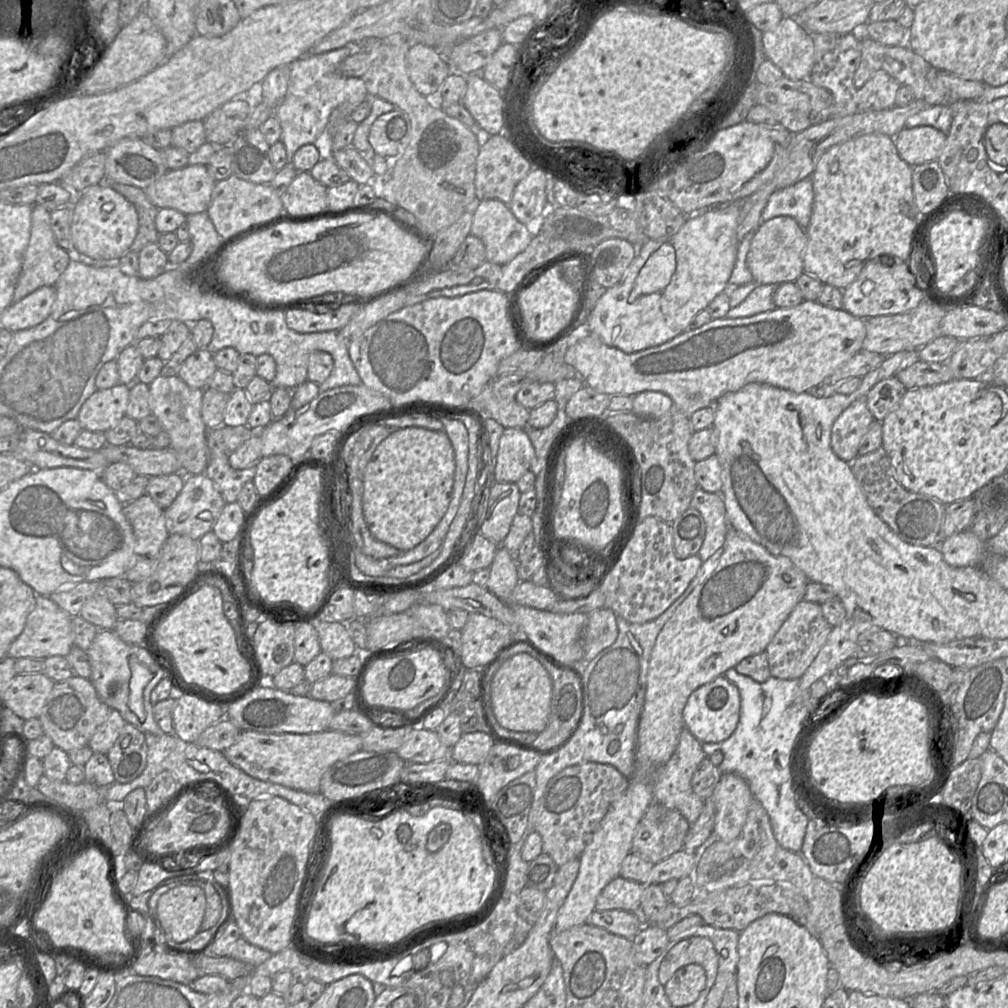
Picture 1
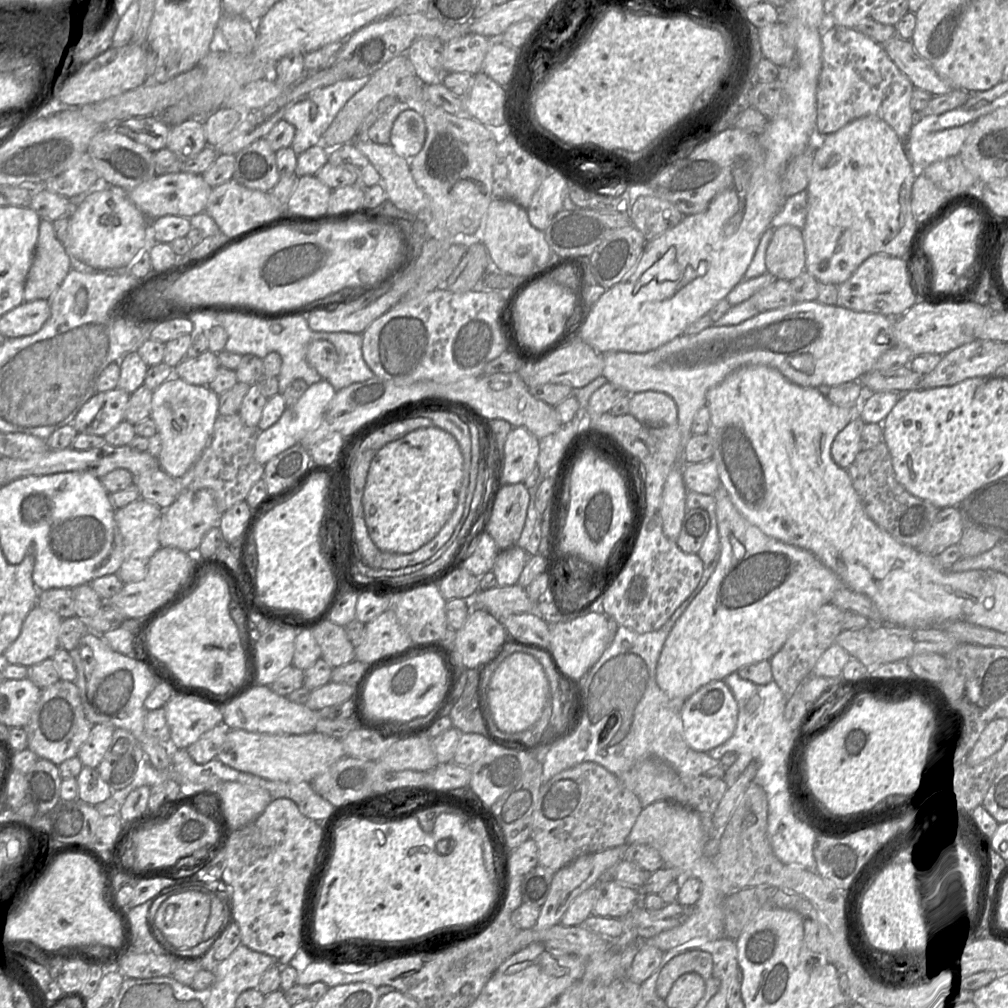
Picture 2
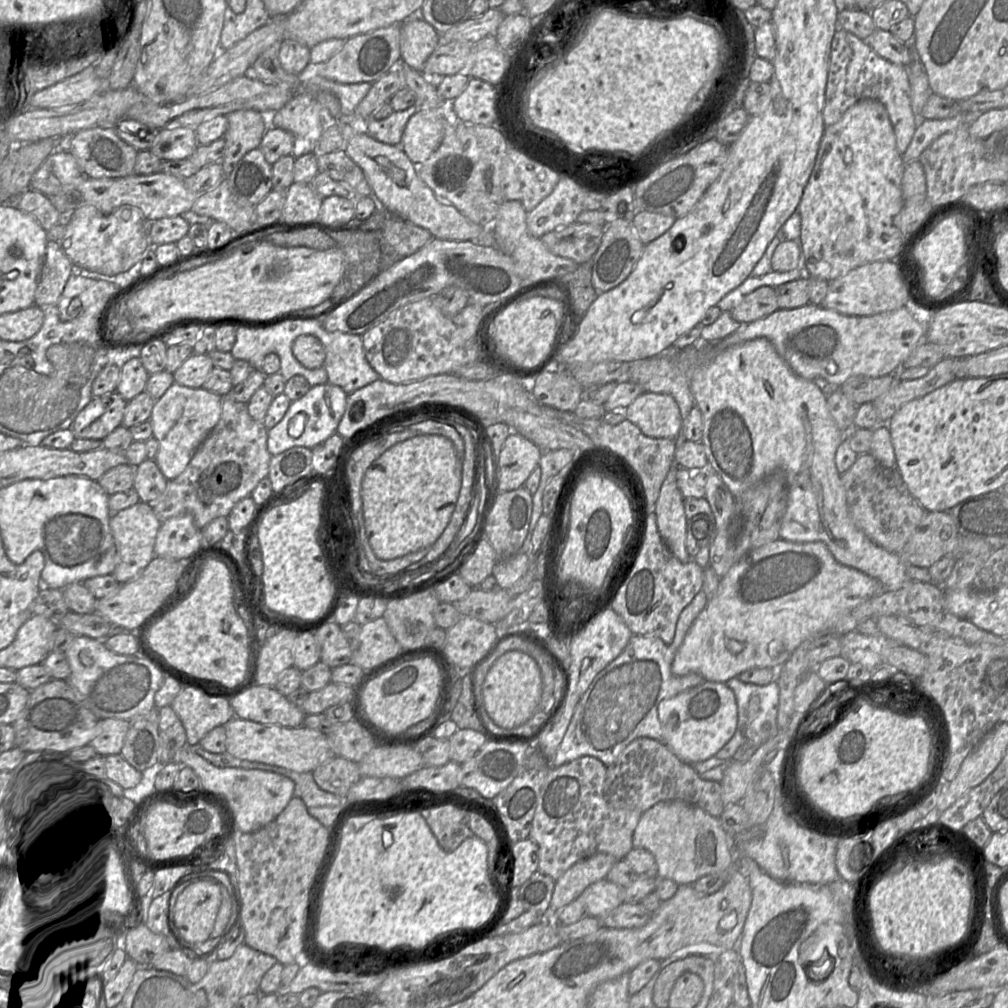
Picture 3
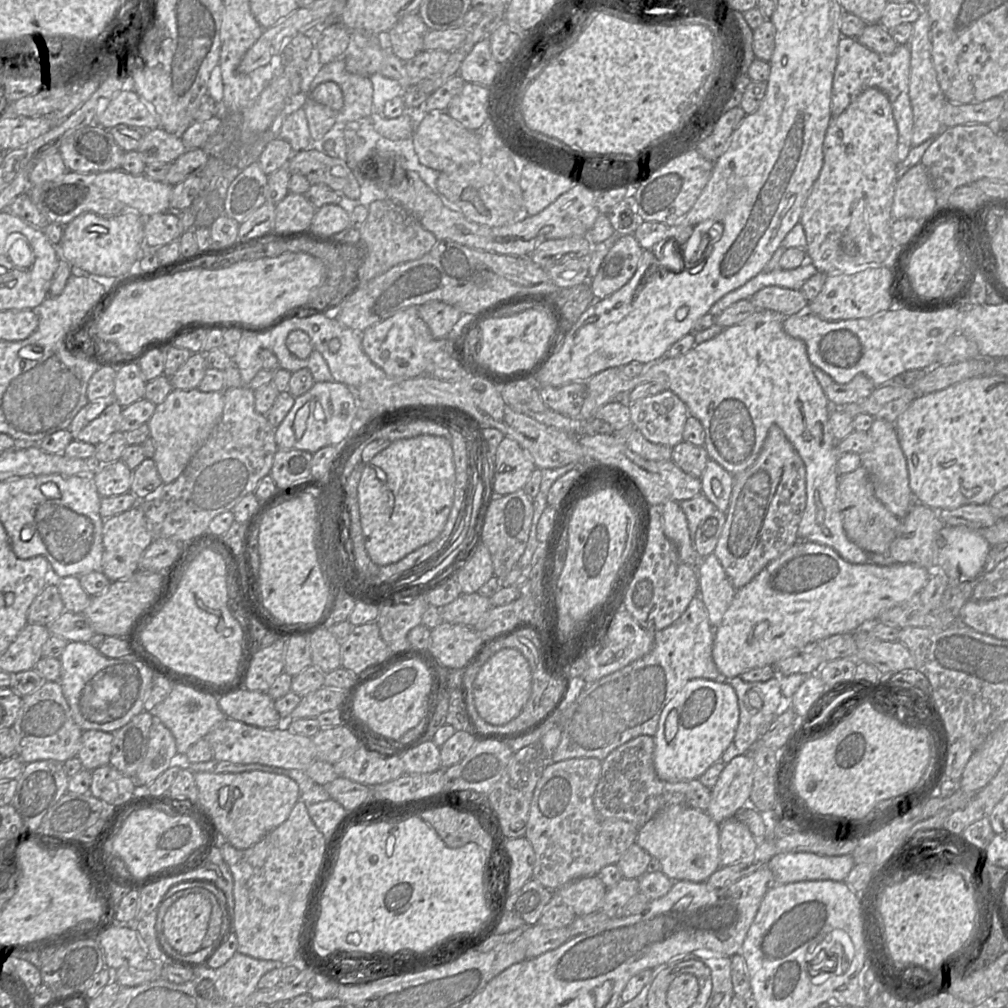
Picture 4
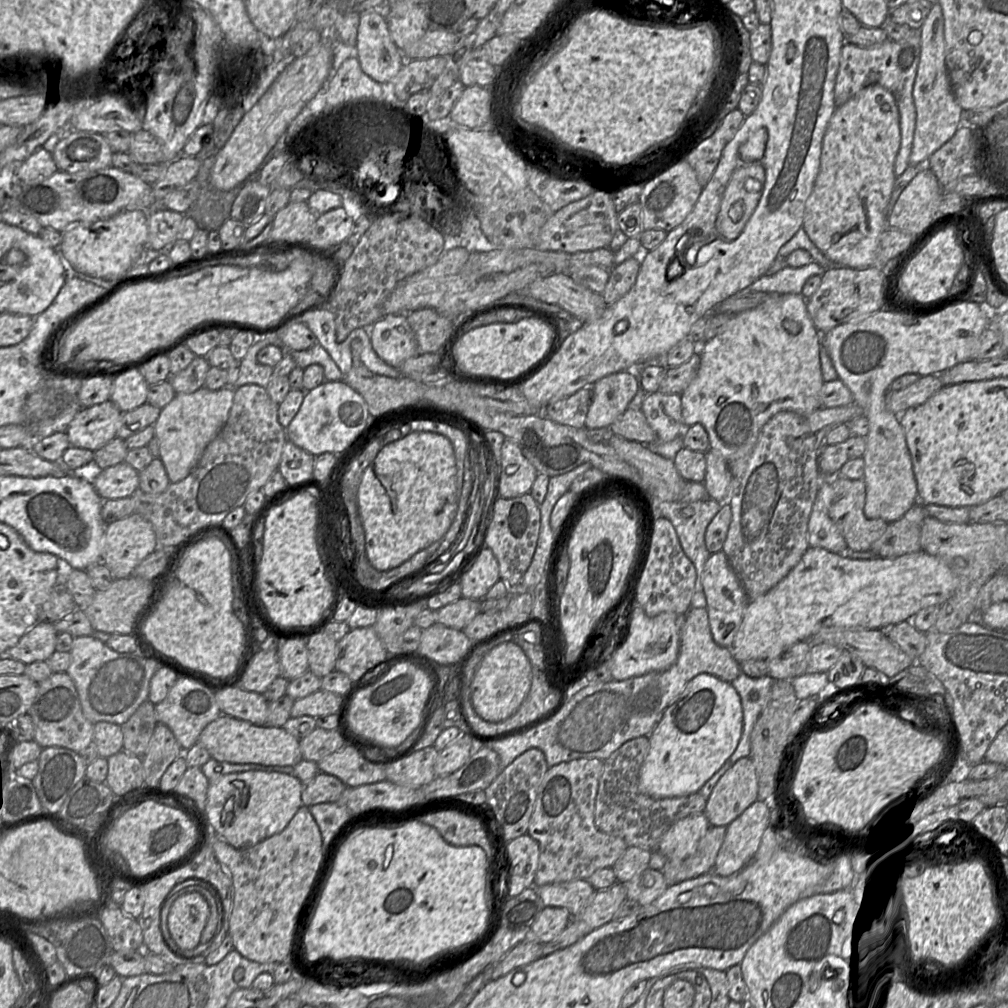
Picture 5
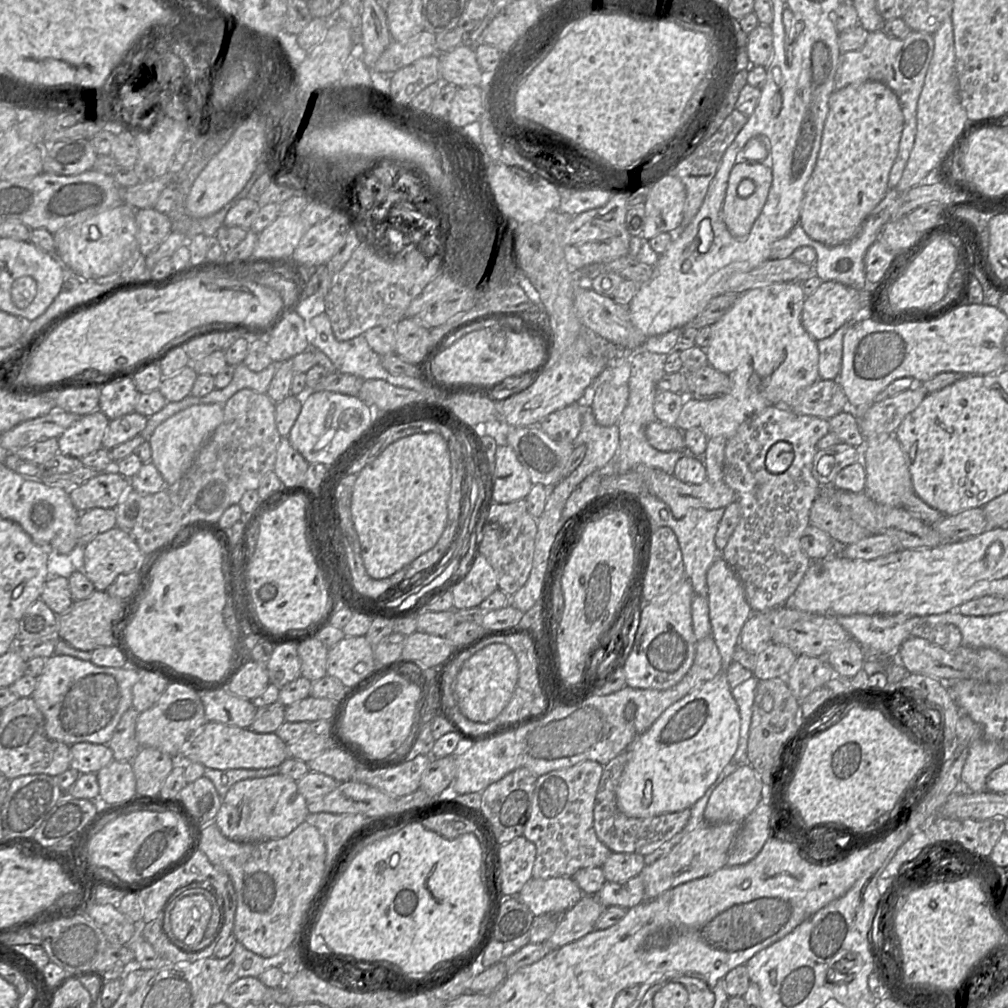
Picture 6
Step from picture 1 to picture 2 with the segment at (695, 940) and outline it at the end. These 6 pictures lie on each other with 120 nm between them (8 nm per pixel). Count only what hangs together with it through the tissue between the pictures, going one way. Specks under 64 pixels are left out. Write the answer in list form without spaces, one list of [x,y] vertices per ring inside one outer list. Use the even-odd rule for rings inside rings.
[[[691,949],[673,957],[661,970],[656,982],[657,995],[665,1000],[674,982],[683,974],[696,972],[706,984],[706,992],[700,1001],[708,1001],[719,989],[719,980],[713,976],[713,957],[710,953]]]

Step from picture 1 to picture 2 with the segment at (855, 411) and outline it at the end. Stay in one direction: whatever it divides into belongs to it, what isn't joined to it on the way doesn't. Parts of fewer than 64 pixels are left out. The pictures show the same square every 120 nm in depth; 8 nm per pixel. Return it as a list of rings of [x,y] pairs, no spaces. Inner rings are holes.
[[[856,415],[835,437],[831,454],[834,462],[841,468],[847,469],[861,451],[861,433],[865,422]]]

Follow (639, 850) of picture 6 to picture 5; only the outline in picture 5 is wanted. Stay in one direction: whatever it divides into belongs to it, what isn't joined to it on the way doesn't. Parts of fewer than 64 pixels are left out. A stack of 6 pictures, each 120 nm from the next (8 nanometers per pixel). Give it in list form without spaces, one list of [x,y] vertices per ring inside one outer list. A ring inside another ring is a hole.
[[[642,736],[622,744],[606,760],[599,779],[595,800],[594,823],[606,834],[619,837],[628,847],[657,850],[663,834],[678,820],[703,813],[707,800],[699,793],[656,799],[643,794],[638,787],[640,767],[649,749],[649,737]]]

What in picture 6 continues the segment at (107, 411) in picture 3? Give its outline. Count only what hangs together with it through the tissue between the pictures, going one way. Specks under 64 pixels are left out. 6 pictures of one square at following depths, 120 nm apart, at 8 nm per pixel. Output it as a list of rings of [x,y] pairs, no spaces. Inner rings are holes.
[[[99,409],[80,417],[58,437],[59,453],[82,460],[103,448],[110,421]]]

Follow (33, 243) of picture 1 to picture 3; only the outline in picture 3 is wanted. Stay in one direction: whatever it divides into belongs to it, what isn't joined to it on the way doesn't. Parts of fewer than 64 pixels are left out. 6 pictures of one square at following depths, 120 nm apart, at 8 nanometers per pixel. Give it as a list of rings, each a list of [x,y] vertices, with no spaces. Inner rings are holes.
[[[48,240],[34,304],[39,307],[56,304],[72,275],[72,267],[73,263],[64,253],[61,244]]]

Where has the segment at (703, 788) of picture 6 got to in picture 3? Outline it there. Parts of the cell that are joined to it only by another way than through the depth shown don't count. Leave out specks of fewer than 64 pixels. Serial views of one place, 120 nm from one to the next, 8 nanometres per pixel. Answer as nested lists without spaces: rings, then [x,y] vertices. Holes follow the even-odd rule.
[[[704,681],[658,705],[663,742],[683,762],[693,765],[709,759],[732,738],[738,714],[734,692],[726,683]]]

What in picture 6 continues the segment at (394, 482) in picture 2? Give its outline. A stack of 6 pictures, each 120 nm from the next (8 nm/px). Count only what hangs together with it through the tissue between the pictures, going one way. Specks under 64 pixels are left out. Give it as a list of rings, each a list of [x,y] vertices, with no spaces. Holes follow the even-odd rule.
[[[435,432],[397,440],[362,469],[353,488],[351,514],[371,578],[392,576],[436,545],[447,525],[450,484],[449,447]]]

